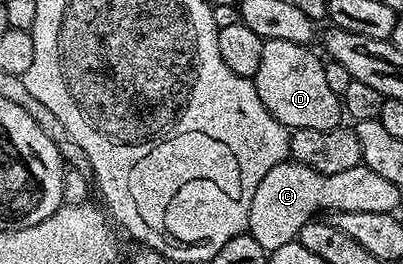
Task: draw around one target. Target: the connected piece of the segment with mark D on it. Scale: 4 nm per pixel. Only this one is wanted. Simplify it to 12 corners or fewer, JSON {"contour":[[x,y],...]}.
{"contour":[[266,40],[253,77],[288,129],[345,119],[310,46]]}

